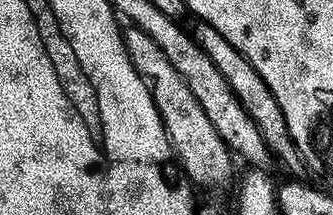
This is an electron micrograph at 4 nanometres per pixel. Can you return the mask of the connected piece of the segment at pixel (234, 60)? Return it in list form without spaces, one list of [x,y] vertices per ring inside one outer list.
[[[201,22],[195,23],[195,25],[195,28],[192,28],[194,41],[209,54],[212,63],[216,65],[216,70],[220,70],[220,74],[224,74],[224,78],[228,82],[228,86],[232,86],[236,98],[240,98],[240,102],[244,106],[244,110],[248,110],[252,122],[256,122],[271,153],[277,157],[280,164],[290,171],[291,177],[301,177],[303,175],[301,172],[304,172],[302,156],[290,140],[288,126],[284,122],[284,114],[280,110],[280,102],[276,102],[276,98],[272,94],[272,90],[268,90],[264,78],[260,78],[260,74],[256,74],[252,62],[248,62],[248,58],[244,58],[244,54],[240,54],[240,50],[236,50],[236,46],[232,46],[232,42],[228,42],[228,38],[224,38],[220,34],[220,30]]]

